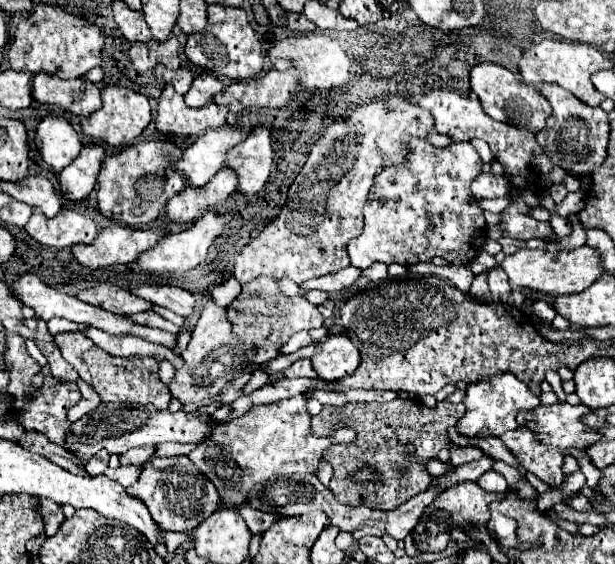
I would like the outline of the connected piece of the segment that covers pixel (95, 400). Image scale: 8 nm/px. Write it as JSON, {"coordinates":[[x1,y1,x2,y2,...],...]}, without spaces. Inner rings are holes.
{"coordinates":[[79,380,77,384,79,384,79,390,81,390,81,400,79,400,73,408,67,410,67,420,69,420,69,422,79,420,85,412,89,412,89,410,93,410,95,406,101,404,99,396,95,394,95,390,93,390,89,384,85,384,83,380]]}

